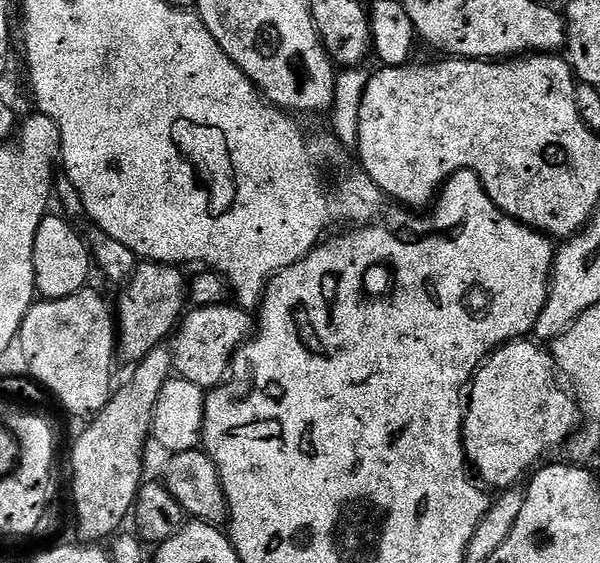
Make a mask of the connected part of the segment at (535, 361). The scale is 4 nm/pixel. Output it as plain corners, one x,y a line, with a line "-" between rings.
536,340
507,342
505,346
499,346
494,353
489,354
480,365
466,398
464,457
471,469
480,473
479,481
485,487
497,486
497,491
503,492
520,484
516,482
523,483
547,459
544,457
551,450
558,449
560,445
561,449
576,433
582,422
580,408
575,397
567,389
564,391
560,387
559,381
561,379
558,377
555,358

